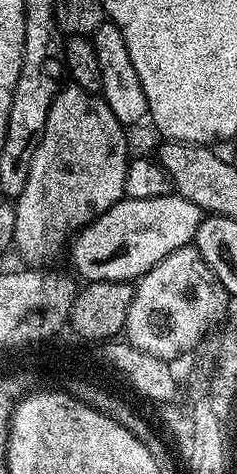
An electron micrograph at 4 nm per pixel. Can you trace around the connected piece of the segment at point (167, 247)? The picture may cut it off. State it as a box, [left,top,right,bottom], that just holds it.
[69,193,205,283]

